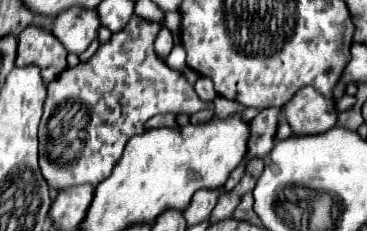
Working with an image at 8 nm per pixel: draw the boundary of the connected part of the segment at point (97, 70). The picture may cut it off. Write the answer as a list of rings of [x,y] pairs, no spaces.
[[[134,16],[134,18],[130,18],[130,22],[126,24],[126,30],[120,30],[120,32],[112,34],[112,38],[110,38],[106,44],[100,44],[100,48],[96,50],[96,54],[94,54],[88,62],[78,64],[78,66],[74,66],[74,68],[66,68],[54,82],[48,84],[48,98],[46,98],[46,104],[44,104],[44,116],[42,116],[42,120],[40,120],[38,138],[40,138],[40,170],[42,170],[42,174],[44,174],[44,178],[46,178],[46,182],[48,182],[50,188],[62,190],[62,188],[68,188],[68,186],[78,186],[78,184],[92,184],[92,186],[100,184],[104,178],[110,176],[114,164],[120,160],[126,142],[128,142],[132,136],[136,136],[136,134],[144,134],[144,124],[146,124],[146,120],[150,120],[150,118],[156,116],[156,114],[166,114],[166,112],[170,112],[170,114],[194,114],[194,112],[204,110],[204,108],[210,106],[208,102],[202,102],[202,100],[196,96],[194,88],[188,84],[188,80],[184,78],[184,74],[180,74],[180,72],[168,68],[166,62],[156,56],[156,52],[154,52],[154,38],[156,38],[158,30],[160,30],[160,26],[158,26],[156,22],[146,22],[146,20],[140,20],[140,18]]]

